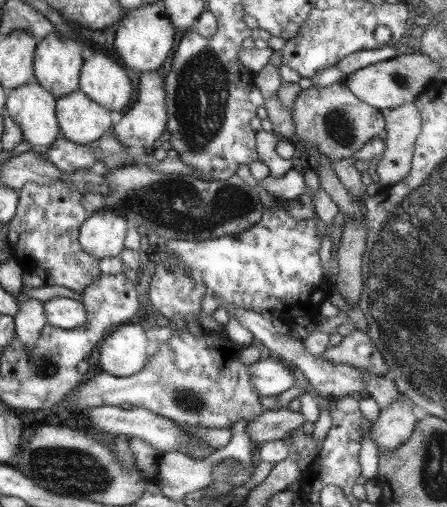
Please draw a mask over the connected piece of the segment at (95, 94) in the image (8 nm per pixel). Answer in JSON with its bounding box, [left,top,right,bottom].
[79,51,132,111]

